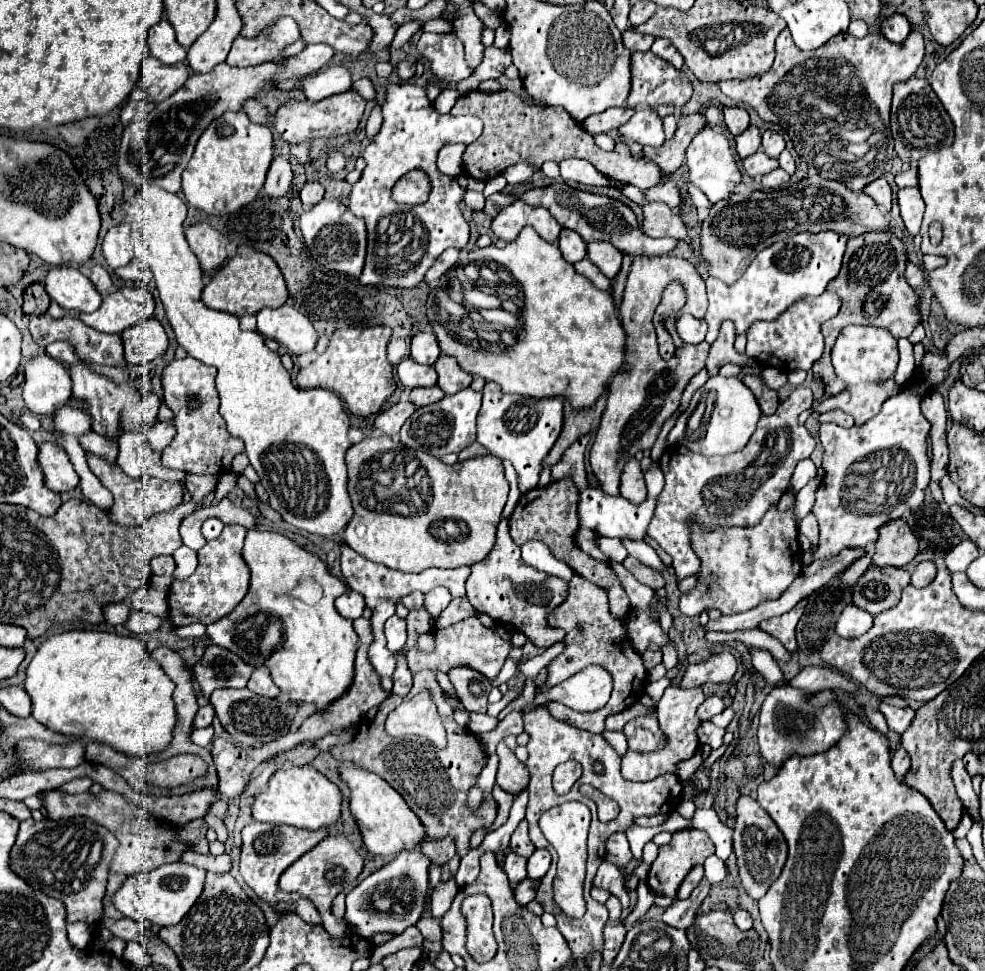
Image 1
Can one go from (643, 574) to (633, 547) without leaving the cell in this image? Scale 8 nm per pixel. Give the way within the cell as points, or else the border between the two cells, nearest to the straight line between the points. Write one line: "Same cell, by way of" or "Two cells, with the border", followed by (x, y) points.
Two cells, with the border (629, 556), (633, 556), (635, 559), (638, 559), (643, 565), (653, 568), (655, 571), (657, 571), (657, 573), (663, 574)

